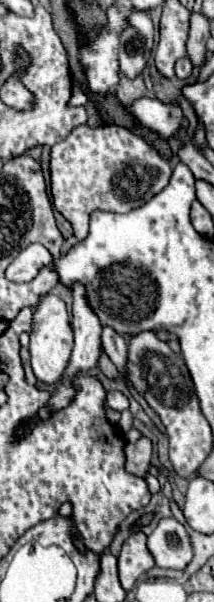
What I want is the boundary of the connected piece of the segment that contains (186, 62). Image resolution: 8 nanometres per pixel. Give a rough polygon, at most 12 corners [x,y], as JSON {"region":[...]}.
{"region":[[183,56],[175,62],[175,74],[187,78],[191,74],[191,58]]}

